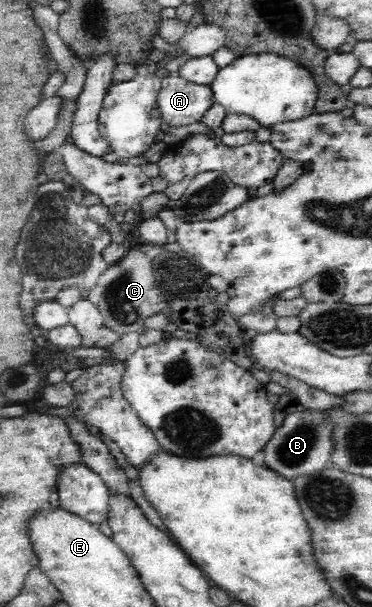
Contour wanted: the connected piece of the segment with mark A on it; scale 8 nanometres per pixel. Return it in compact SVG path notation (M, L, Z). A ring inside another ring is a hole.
M178 73L161 80L158 94L158 111L169 126L199 121L214 104L210 86L191 83Z

